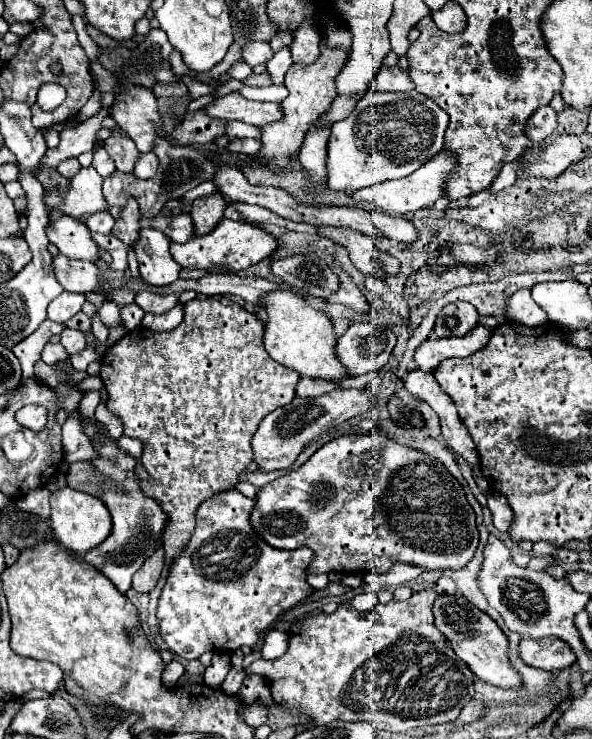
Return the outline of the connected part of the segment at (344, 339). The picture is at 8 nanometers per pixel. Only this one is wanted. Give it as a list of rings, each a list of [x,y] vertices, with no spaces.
[[[351,323],[345,335],[337,339],[335,355],[347,369],[349,377],[361,377],[371,371],[381,371],[395,347],[395,335],[371,323]]]

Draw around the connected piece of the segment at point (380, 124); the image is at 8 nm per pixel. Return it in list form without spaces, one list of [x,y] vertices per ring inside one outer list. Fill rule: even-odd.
[[[369,91],[351,111],[349,117],[333,125],[329,143],[327,143],[327,183],[337,191],[357,191],[369,185],[377,185],[389,179],[403,179],[419,169],[425,161],[437,155],[443,149],[443,135],[449,123],[449,115],[429,97],[409,91],[409,93],[379,93]]]

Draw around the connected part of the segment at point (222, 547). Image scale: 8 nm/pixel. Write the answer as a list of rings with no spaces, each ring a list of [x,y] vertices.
[[[227,489],[203,501],[197,509],[197,527],[181,555],[171,565],[159,599],[157,619],[163,641],[183,659],[199,659],[205,651],[235,651],[243,645],[257,645],[263,631],[269,629],[279,613],[295,607],[313,593],[305,579],[305,569],[315,553],[307,547],[293,551],[269,547],[249,525],[249,513],[253,505],[255,499],[247,499],[237,489]]]

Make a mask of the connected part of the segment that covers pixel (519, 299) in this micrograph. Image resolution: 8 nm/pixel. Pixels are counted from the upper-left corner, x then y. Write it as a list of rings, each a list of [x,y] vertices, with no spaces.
[[[519,289],[517,293],[513,293],[507,299],[505,305],[505,319],[515,321],[515,323],[523,323],[527,327],[537,327],[548,322],[548,316],[539,305],[535,305],[535,301],[531,299],[531,291],[529,289]]]

